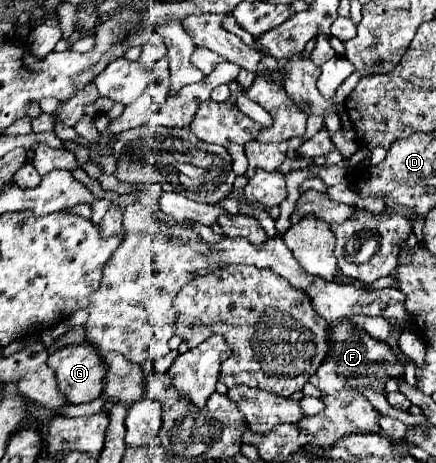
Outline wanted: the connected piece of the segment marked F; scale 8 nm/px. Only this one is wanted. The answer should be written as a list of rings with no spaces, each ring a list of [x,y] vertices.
[[[343,323],[335,329],[331,329],[329,333],[329,343],[331,343],[331,351],[325,359],[325,363],[319,367],[319,371],[309,379],[315,387],[319,387],[325,393],[325,411],[313,417],[305,417],[301,419],[299,427],[305,429],[307,433],[311,433],[315,437],[315,441],[311,447],[329,447],[333,445],[335,439],[345,437],[349,433],[379,433],[379,417],[381,413],[359,393],[355,391],[355,387],[373,387],[377,391],[383,393],[385,383],[389,381],[389,377],[393,375],[401,375],[403,373],[403,365],[395,359],[393,349],[383,343],[373,339],[371,335],[359,331],[355,325],[351,323]]]

